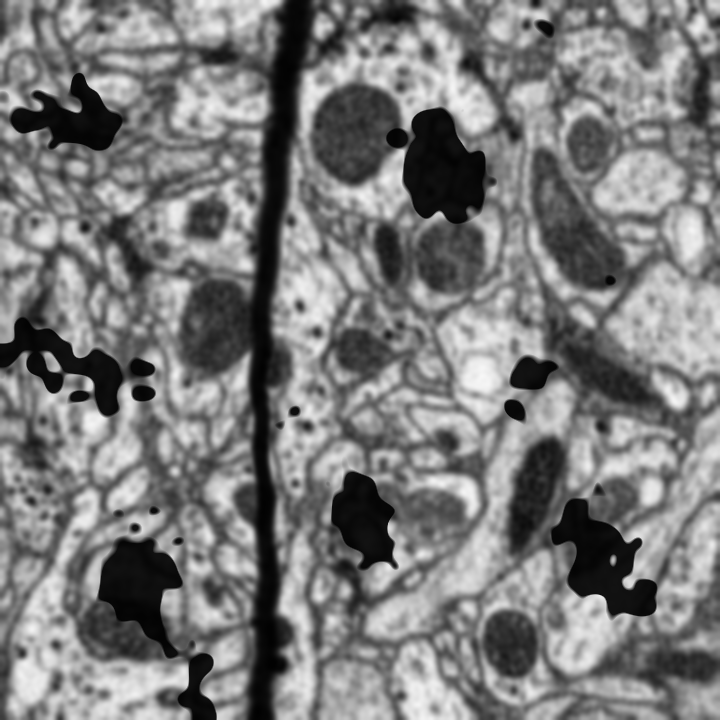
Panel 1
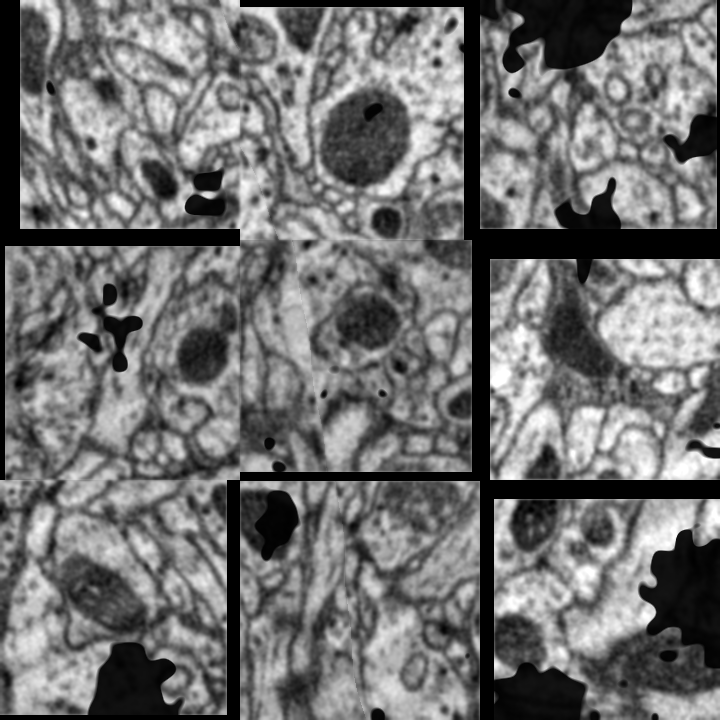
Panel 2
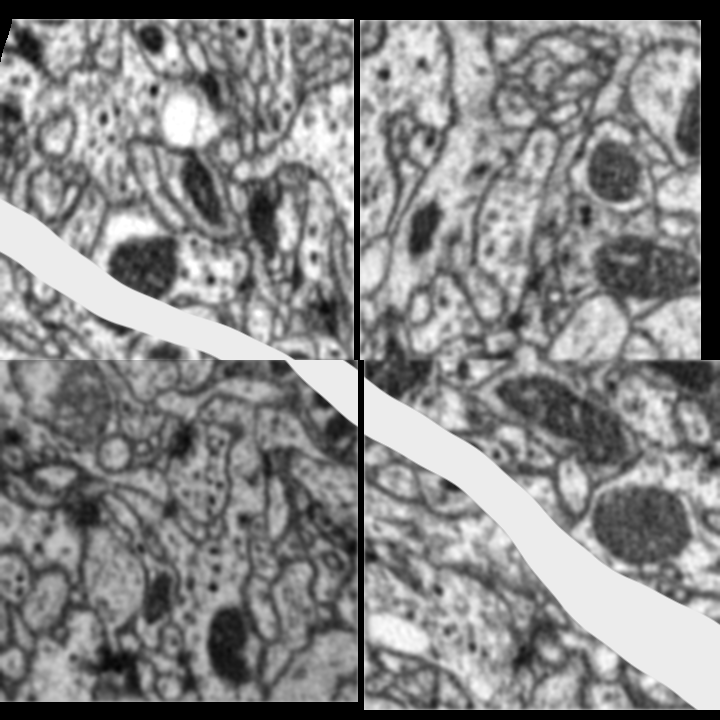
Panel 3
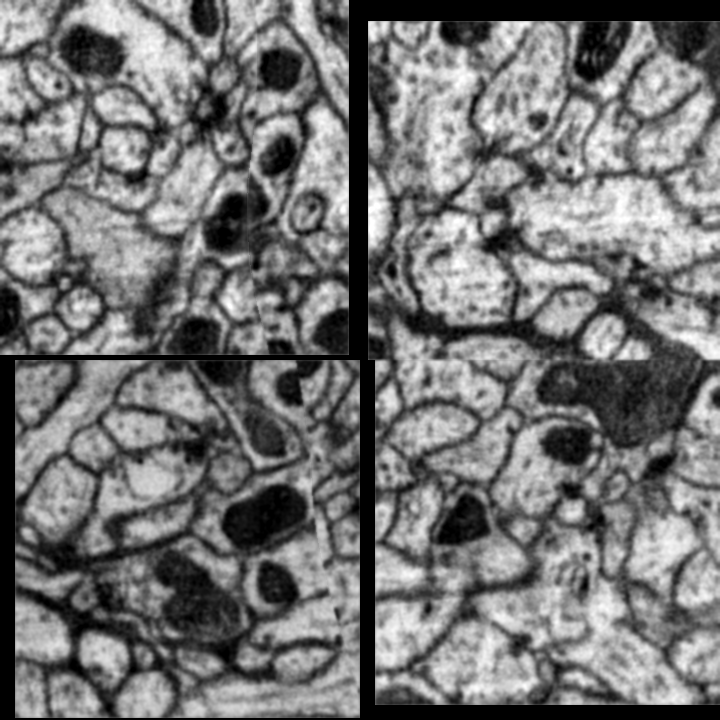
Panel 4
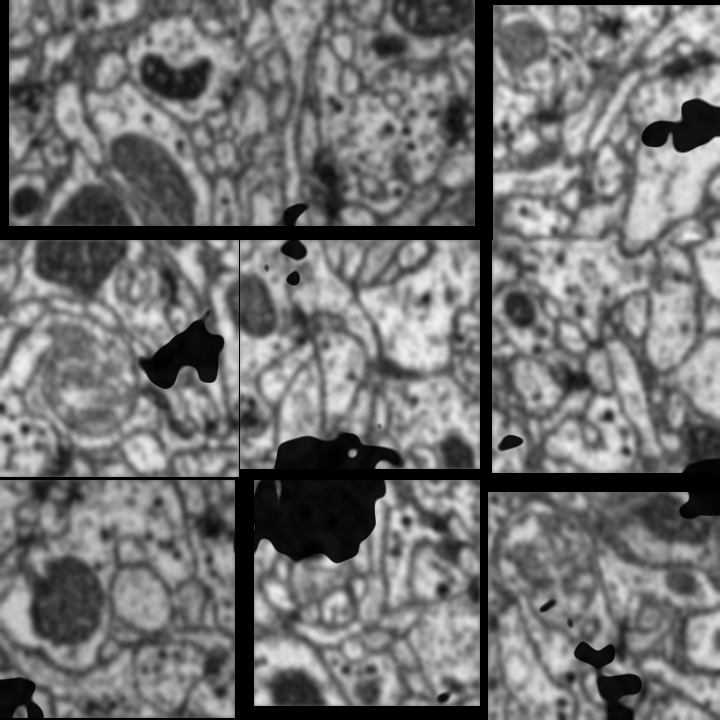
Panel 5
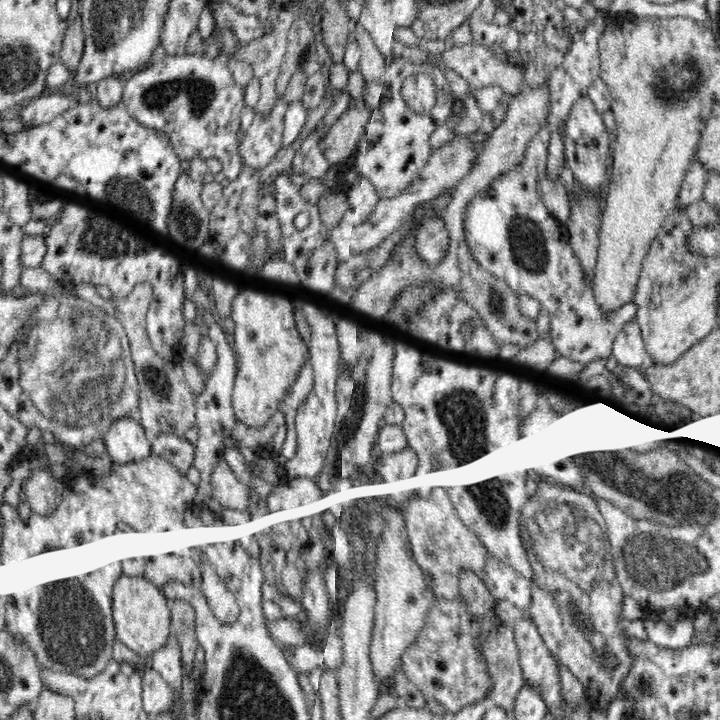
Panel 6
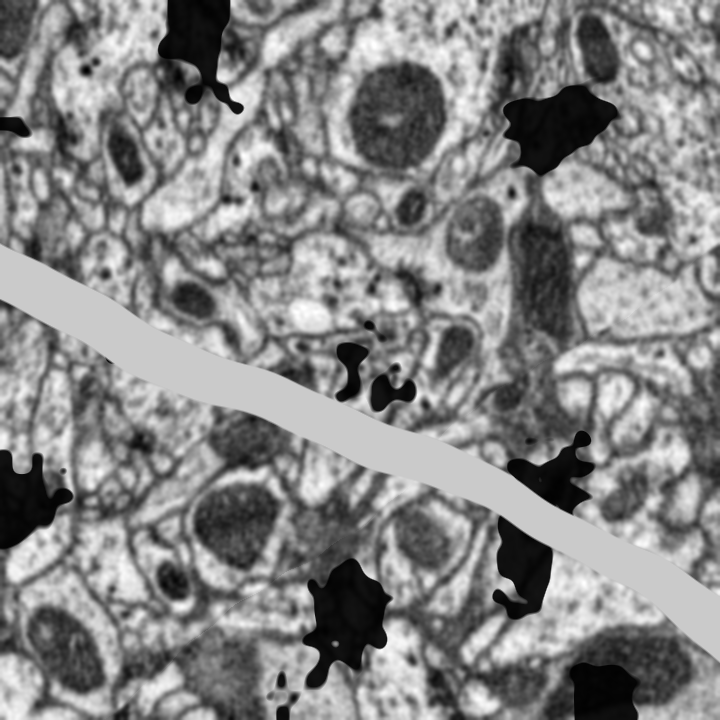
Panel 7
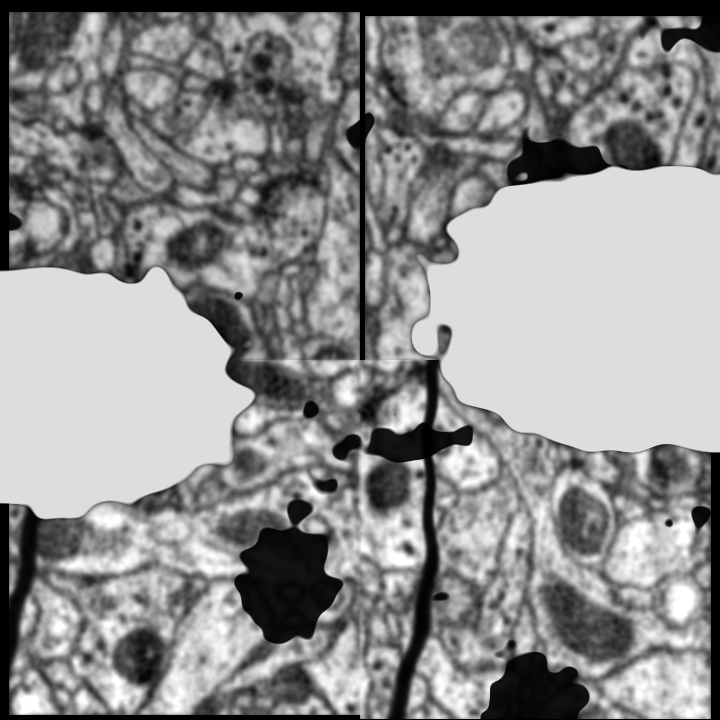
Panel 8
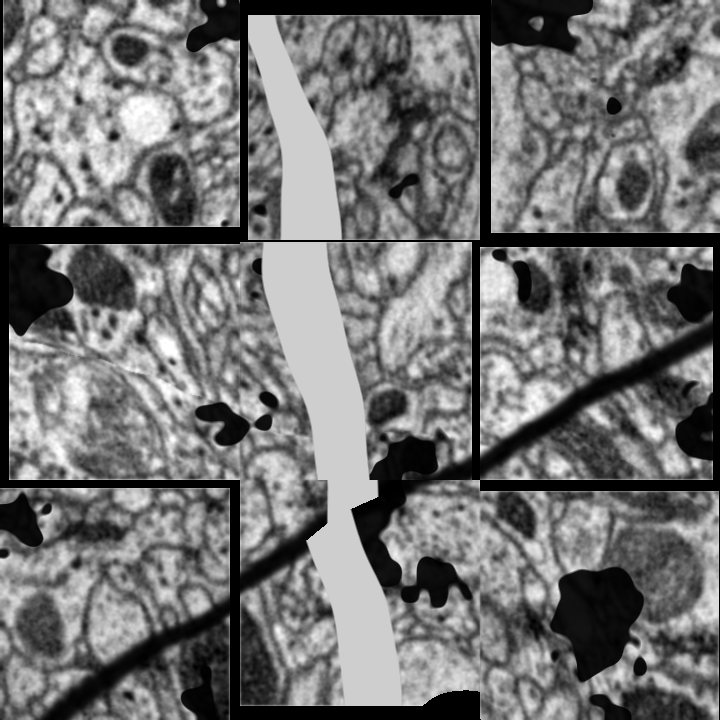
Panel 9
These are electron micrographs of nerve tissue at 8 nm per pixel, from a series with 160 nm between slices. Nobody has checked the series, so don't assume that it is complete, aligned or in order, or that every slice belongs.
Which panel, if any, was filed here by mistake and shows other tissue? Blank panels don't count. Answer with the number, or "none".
4

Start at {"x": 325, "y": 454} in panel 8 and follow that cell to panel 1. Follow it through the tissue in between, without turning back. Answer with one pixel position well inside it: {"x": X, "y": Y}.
{"x": 631, "y": 484}

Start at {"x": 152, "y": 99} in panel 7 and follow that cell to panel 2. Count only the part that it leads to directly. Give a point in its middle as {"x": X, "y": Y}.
{"x": 161, "y": 107}

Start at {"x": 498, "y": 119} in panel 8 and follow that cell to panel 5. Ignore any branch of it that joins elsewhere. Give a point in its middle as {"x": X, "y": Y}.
{"x": 144, "y": 451}

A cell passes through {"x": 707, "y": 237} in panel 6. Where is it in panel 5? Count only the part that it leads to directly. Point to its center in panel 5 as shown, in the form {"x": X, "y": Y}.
{"x": 686, "y": 238}

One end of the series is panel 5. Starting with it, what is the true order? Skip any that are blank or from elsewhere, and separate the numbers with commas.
5, 6, 9, 3, 8, 1, 2, 7

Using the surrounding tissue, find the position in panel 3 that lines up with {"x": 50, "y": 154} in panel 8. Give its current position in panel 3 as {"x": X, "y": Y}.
{"x": 51, "y": 116}

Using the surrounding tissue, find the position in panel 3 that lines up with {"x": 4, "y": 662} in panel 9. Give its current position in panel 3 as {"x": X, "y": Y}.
{"x": 15, "y": 625}

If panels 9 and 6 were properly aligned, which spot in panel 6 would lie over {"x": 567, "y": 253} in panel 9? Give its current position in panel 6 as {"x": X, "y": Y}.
{"x": 556, "y": 210}

